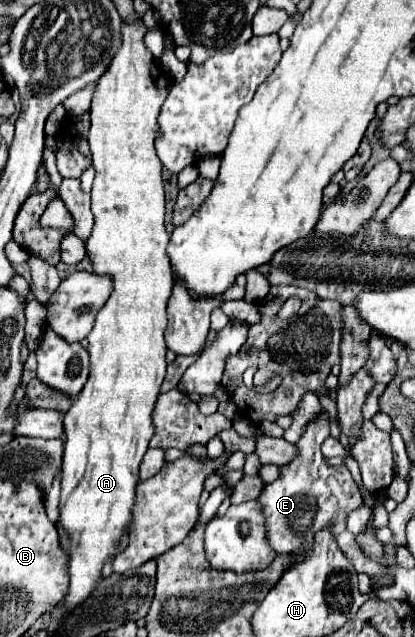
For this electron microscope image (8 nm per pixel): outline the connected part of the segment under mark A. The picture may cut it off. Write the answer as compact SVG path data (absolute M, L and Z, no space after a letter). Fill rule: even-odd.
M139 19L137 23L123 21L121 25L121 47L107 67L105 75L97 81L91 109L89 109L89 149L95 169L95 183L91 191L91 211L95 215L95 225L91 237L87 239L87 255L93 263L93 273L109 275L113 279L113 291L107 303L95 317L95 325L87 337L89 351L89 379L83 391L77 395L69 411L63 415L63 429L67 435L63 469L61 469L61 521L59 535L61 545L69 553L69 593L61 603L67 611L83 603L95 583L101 579L101 569L109 557L113 557L115 547L131 525L131 507L135 501L135 487L141 459L153 437L151 413L159 397L161 383L165 379L165 327L167 327L167 301L173 291L173 273L169 257L165 253L169 235L163 225L165 217L165 189L161 177L161 161L155 155L155 139L161 135L157 123L163 101L169 95L171 79L165 75L163 67L155 61L151 51L145 47L143 37L147 27Z

